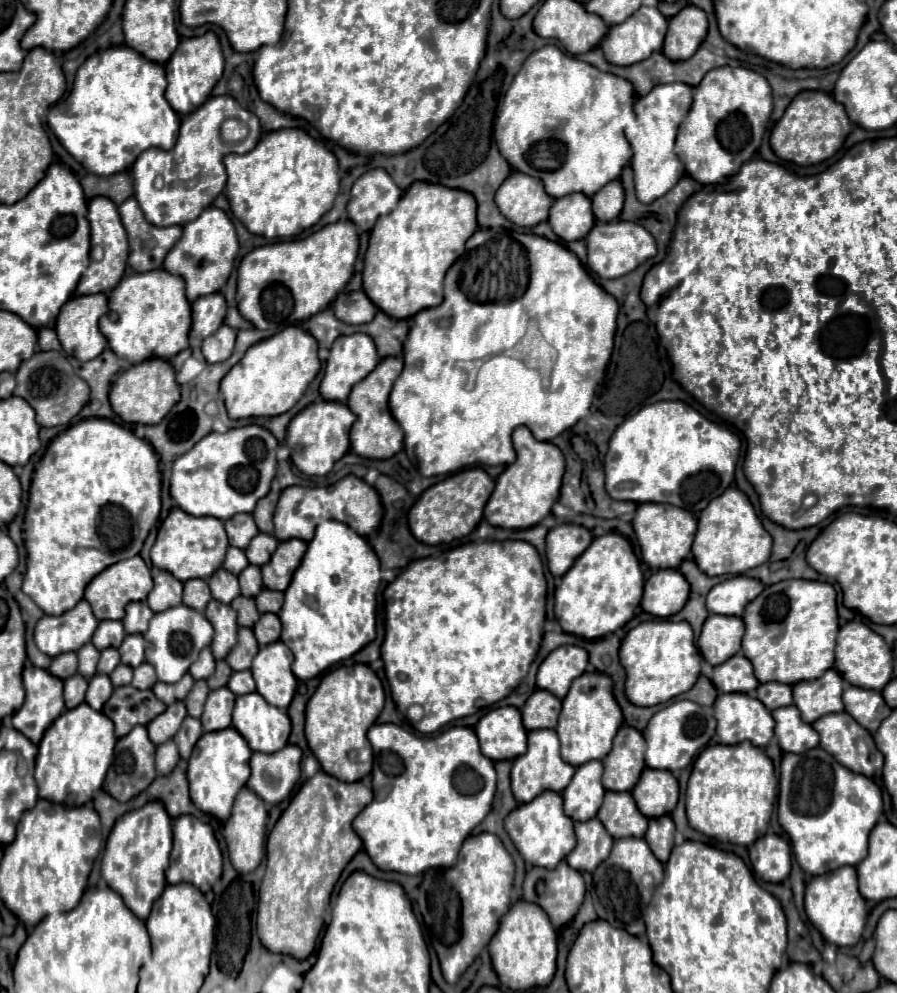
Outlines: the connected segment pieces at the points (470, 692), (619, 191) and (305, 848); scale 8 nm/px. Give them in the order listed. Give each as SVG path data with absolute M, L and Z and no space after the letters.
M505 540L505 542L469 542L461 544L457 548L447 550L445 554L437 558L423 558L417 562L411 562L397 578L383 590L385 600L385 640L381 644L381 658L385 664L385 676L391 688L391 696L401 712L407 712L411 704L419 704L425 710L425 716L415 724L415 730L421 734L431 734L443 728L445 724L471 716L477 712L479 700L485 700L485 706L495 704L503 698L507 698L527 676L527 670L531 662L537 656L541 638L543 638L543 622L545 622L545 574L543 574L543 562L529 542L521 540Z
M619 180L609 182L607 186L603 186L593 198L593 214L599 222L611 222L619 218L619 212L623 208L623 186Z
M323 770L307 780L293 796L287 810L267 838L267 870L259 890L257 936L267 952L305 960L325 922L331 892L349 864L363 848L353 834L353 818L373 800L373 792L361 782L341 782Z

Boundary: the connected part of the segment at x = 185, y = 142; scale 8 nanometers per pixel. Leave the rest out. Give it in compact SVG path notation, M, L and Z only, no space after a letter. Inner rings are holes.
M211 96L203 106L193 114L187 114L181 122L181 134L173 150L149 148L133 164L133 186L135 198L145 214L145 218L155 226L173 226L187 224L201 210L213 204L213 200L223 192L227 174L223 158L227 154L245 154L251 152L261 136L261 126L255 114L241 108L235 98L229 96ZM227 118L235 118L247 124L249 136L237 144L225 144L221 140L219 128Z

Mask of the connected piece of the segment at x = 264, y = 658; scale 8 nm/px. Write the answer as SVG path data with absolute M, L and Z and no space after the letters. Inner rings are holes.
M281 640L263 646L253 658L251 674L257 684L257 692L277 708L287 708L297 686L297 678L291 672L293 652Z

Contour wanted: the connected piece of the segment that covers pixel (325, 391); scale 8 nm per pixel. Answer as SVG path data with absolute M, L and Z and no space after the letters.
M351 334L351 336L337 338L333 348L331 348L331 356L325 364L325 376L323 376L319 386L319 392L323 400L345 404L345 400L349 398L351 388L355 384L359 384L377 364L379 364L379 354L375 350L373 340L367 334Z

